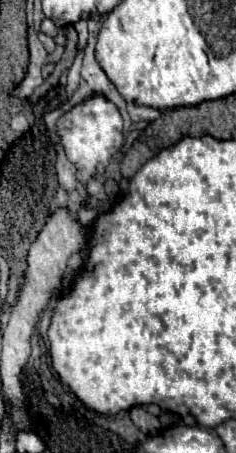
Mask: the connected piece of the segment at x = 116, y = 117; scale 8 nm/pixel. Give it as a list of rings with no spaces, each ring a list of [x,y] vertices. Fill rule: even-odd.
[[[93,94],[87,102],[81,102],[63,118],[59,118],[57,132],[65,146],[67,158],[77,166],[77,180],[83,186],[87,186],[87,182],[97,174],[105,172],[105,168],[109,166],[109,160],[123,148],[123,142],[125,142],[123,118],[119,110],[109,100],[97,94]]]

